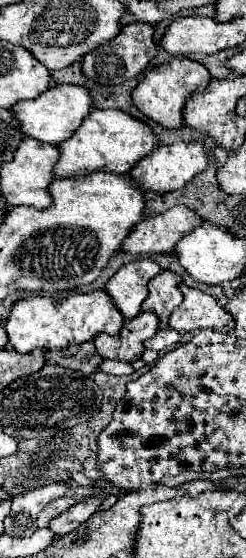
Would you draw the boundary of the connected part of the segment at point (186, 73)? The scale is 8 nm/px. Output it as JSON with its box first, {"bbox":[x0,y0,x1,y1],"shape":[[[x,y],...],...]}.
{"bbox":[131,58,209,128],"shape":[[[173,58],[169,64],[157,66],[145,74],[145,78],[137,84],[131,94],[131,100],[137,110],[141,110],[149,120],[161,124],[163,128],[181,128],[183,126],[183,108],[191,98],[191,92],[197,92],[209,84],[209,72],[195,60],[189,58]]]}

